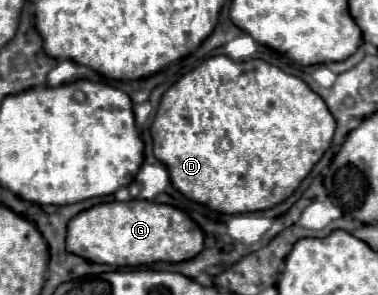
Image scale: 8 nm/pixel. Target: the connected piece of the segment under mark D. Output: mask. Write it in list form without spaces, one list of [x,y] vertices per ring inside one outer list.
[[[226,55],[208,57],[180,77],[164,95],[150,133],[154,155],[170,173],[172,185],[194,203],[218,213],[254,213],[288,199],[330,147],[336,121],[324,99],[302,79],[262,61],[232,61]]]

